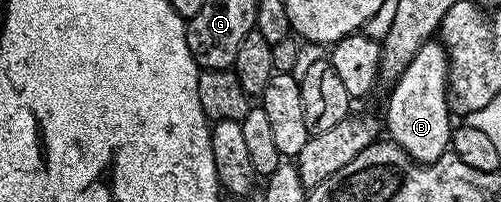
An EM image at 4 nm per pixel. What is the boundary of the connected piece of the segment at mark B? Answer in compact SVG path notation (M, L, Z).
M439 40L424 42L418 55L410 59L410 67L402 71L402 75L391 89L392 94L388 97L388 125L386 121L386 133L390 140L398 147L402 147L402 151L406 151L413 161L422 165L429 165L430 162L438 160L442 154L449 152L454 117L448 107L448 53Z

